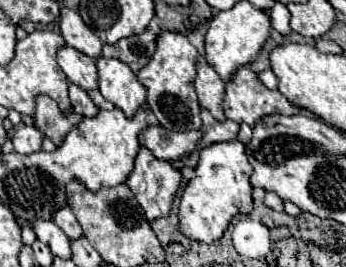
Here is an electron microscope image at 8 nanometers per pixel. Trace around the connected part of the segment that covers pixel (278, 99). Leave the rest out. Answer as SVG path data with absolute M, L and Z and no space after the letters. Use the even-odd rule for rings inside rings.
M246 66L240 68L226 84L224 114L228 120L234 120L238 124L246 122L254 128L262 116L292 116L296 112L298 110L278 90L268 90L260 82L260 78Z

